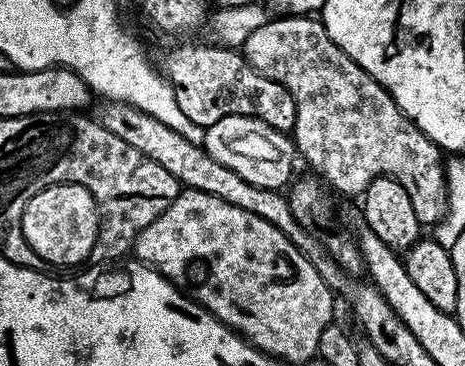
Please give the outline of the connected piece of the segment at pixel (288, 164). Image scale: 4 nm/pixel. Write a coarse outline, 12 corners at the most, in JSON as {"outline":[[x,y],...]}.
{"outline":[[255,117],[204,129],[216,163],[261,189],[285,190],[296,146]]}

